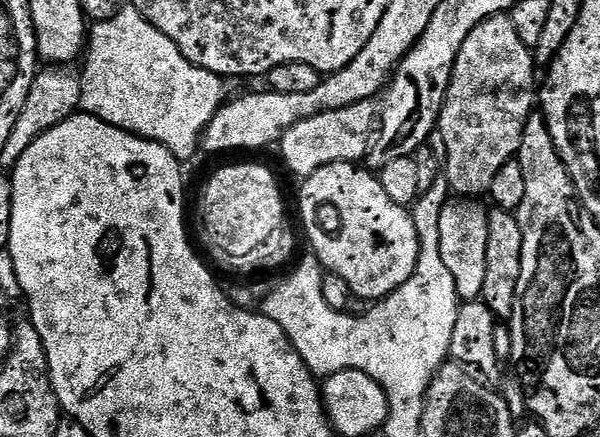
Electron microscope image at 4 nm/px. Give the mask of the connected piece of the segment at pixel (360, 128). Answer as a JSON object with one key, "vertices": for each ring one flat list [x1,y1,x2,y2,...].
{"vertices":[[373,101,356,102,335,110,326,110,323,114,317,114,308,120,300,120,294,126,282,131,280,139,282,162,292,173,299,174,299,179,302,180,328,164,336,164,337,162,361,163,366,157,366,151,370,149,375,130,376,106]]}

